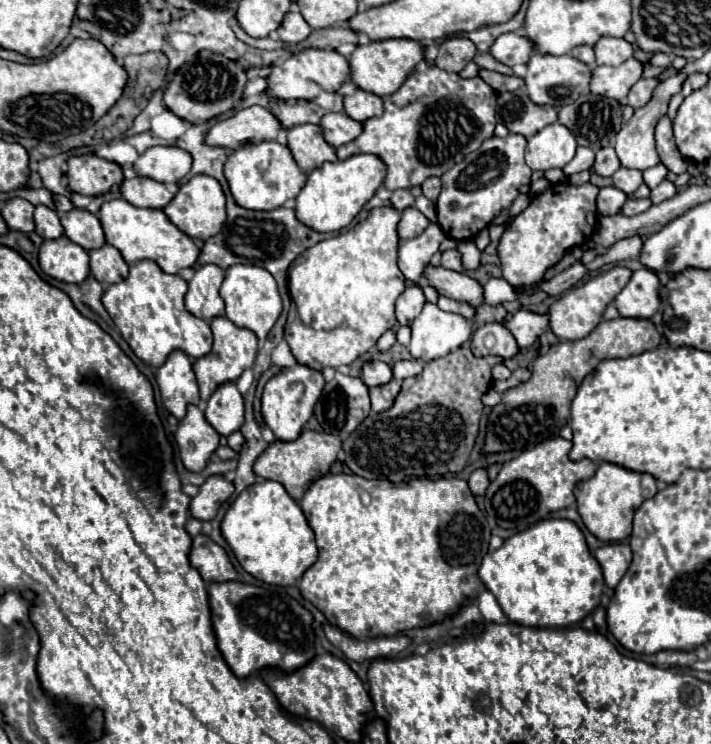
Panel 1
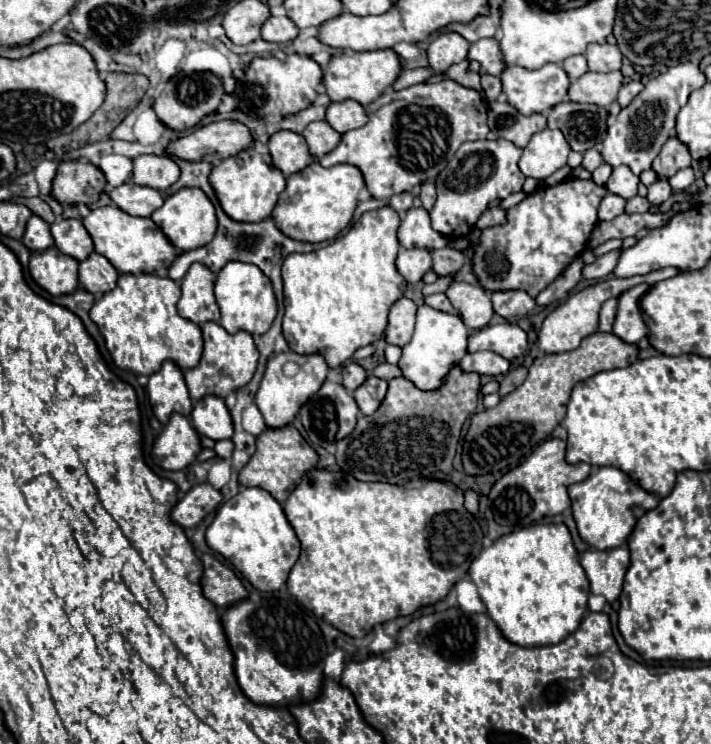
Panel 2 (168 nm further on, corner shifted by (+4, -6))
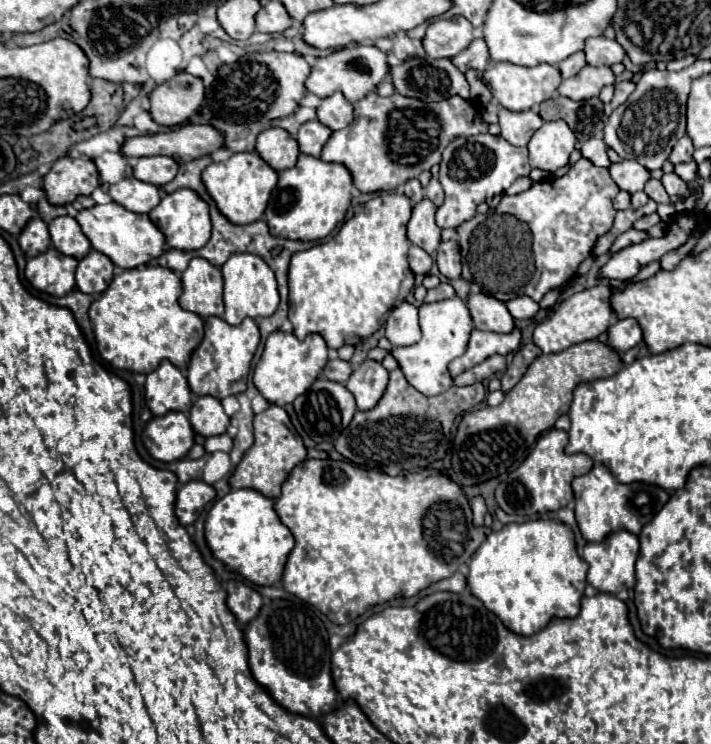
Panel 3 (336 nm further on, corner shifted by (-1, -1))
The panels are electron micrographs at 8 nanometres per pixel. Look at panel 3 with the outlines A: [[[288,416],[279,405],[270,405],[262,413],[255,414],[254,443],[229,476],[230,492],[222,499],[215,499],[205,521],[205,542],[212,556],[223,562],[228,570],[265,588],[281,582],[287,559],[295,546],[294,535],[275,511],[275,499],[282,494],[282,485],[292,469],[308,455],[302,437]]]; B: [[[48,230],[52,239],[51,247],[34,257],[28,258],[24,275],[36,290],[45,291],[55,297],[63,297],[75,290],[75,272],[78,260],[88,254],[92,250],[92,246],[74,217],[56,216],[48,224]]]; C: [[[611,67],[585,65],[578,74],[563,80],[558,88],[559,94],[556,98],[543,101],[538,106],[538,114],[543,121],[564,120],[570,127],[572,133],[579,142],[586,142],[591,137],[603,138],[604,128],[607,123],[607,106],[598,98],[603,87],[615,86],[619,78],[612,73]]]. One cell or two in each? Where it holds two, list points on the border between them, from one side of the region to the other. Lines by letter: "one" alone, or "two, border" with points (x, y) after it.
A: two, border (231, 489), (254, 488), (274, 500)
B: two, border (51, 246), (57, 248), (63, 254), (73, 256), (77, 260)
C: two, border (558, 95), (567, 96), (574, 100), (597, 97)

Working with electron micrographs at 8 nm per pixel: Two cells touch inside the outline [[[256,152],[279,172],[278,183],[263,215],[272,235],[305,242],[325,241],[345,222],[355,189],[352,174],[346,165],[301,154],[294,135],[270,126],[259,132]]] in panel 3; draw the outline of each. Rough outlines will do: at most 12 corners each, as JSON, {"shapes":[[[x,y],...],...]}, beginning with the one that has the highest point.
{"shapes":[[[270,126],[259,132],[256,152],[276,172],[301,154],[294,135]],[[300,154],[279,172],[272,235],[325,241],[354,196],[342,163]]]}

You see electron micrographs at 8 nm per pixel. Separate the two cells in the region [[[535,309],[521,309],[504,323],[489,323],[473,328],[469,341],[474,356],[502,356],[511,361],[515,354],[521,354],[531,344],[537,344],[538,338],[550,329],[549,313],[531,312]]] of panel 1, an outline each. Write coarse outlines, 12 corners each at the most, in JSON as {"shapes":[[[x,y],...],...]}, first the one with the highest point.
{"shapes":[[[518,310],[504,322],[522,351],[550,329],[549,313]],[[504,323],[473,328],[474,356],[508,361],[522,352]]]}

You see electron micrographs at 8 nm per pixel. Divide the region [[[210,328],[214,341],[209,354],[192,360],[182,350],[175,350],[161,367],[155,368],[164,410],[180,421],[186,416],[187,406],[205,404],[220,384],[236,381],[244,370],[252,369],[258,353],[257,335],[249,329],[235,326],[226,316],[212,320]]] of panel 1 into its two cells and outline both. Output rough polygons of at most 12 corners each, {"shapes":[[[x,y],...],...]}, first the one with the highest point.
{"shapes":[[[226,316],[210,323],[213,346],[194,359],[201,404],[252,369],[258,338]],[[182,350],[155,368],[165,412],[180,421],[201,405],[193,360]]]}

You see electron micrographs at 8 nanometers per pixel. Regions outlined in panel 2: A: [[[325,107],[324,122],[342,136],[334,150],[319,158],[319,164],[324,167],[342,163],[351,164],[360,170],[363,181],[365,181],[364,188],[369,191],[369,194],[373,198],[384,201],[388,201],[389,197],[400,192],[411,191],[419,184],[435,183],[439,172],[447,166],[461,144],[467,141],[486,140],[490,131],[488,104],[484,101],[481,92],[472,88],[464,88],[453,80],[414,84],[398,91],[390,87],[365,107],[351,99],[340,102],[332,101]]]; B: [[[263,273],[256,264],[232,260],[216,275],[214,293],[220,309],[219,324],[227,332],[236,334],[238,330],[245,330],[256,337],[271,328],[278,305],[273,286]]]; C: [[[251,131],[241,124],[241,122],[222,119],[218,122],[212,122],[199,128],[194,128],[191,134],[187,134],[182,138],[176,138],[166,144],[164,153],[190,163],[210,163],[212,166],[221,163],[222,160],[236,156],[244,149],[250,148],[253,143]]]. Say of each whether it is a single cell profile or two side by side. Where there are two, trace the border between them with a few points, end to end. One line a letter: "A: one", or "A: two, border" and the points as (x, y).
A: two, border (365, 107), (365, 123), (359, 127), (348, 129), (342, 134)
B: one
C: one

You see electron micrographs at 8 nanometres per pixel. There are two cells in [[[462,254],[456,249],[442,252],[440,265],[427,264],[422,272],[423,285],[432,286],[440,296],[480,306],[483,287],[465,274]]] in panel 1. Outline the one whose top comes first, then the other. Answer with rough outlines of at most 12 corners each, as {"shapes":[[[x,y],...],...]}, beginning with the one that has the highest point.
{"shapes":[[[456,249],[442,252],[440,265],[466,272],[462,254]],[[427,264],[423,285],[476,307],[483,287],[465,273]]]}

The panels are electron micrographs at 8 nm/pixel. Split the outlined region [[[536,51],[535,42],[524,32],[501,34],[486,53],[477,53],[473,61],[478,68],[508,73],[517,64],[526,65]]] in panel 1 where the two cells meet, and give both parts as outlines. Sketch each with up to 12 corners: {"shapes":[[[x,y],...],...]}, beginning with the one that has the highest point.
{"shapes":[[[518,31],[501,34],[489,53],[509,69],[526,65],[535,42]],[[477,53],[473,61],[478,68],[508,73],[509,67],[497,61],[491,53]]]}

